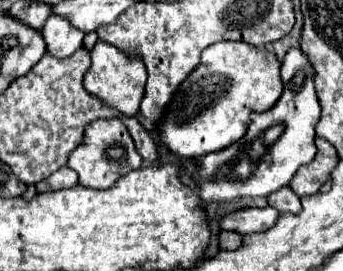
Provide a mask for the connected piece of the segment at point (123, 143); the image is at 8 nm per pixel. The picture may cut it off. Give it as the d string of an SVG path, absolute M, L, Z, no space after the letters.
M97 119L85 127L83 143L69 155L69 167L77 171L79 185L91 189L109 189L115 181L143 165L143 159L135 151L133 139L119 119Z

